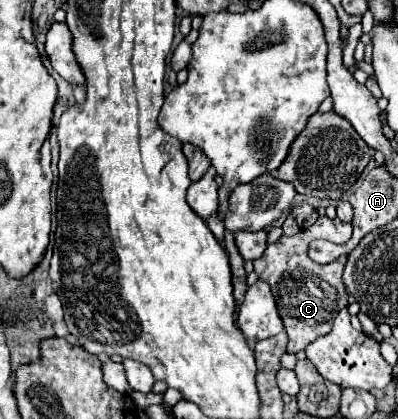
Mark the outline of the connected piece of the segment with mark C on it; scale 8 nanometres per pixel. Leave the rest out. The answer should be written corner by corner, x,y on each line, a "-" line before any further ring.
327,216
317,218
317,222
307,228
299,230
293,236
281,236
277,242
269,244
265,254
253,262
255,274
259,280
267,280
271,286
271,292
277,302
279,316
283,320
285,332
289,336
287,352
295,354
299,350
305,350
313,338
319,338
321,334
329,332
329,326
333,326
333,318
337,316
337,310
347,306
347,292
341,282
345,258
337,258
331,264
317,264
307,256
309,242
315,238
331,238
331,240
349,240
351,238
351,224
341,222
339,218
329,220

